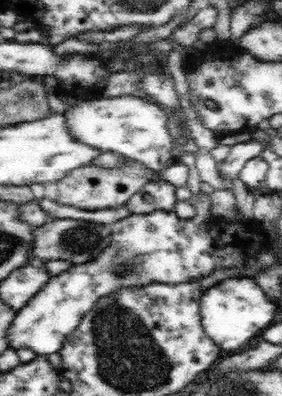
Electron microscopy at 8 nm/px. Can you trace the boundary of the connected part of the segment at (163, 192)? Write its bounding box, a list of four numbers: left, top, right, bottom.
[126,181,176,215]

